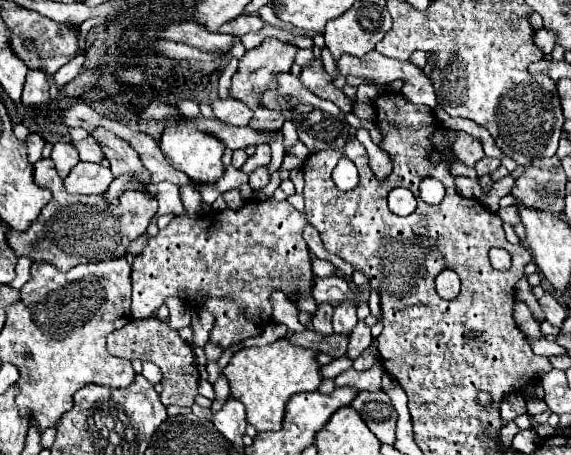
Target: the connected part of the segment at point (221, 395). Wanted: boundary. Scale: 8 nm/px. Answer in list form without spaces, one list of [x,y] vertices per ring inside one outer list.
[[[220,377],[214,384],[215,399],[211,405],[212,414],[216,413],[224,405],[225,401],[229,397],[230,388],[229,383],[225,377]]]

